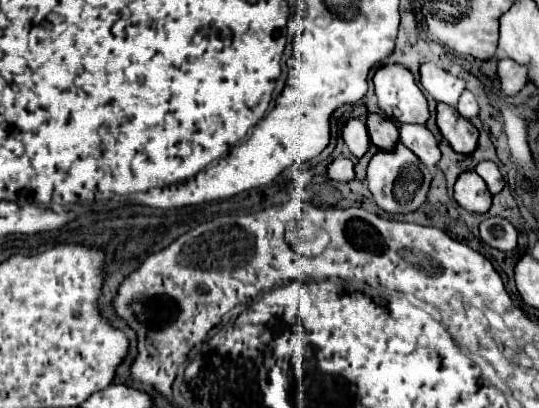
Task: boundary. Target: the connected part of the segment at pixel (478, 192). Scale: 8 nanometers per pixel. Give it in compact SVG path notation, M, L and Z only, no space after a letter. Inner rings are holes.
M466 171L458 177L454 185L454 199L462 209L478 215L486 213L492 205L492 195L488 193L484 179L474 171Z

